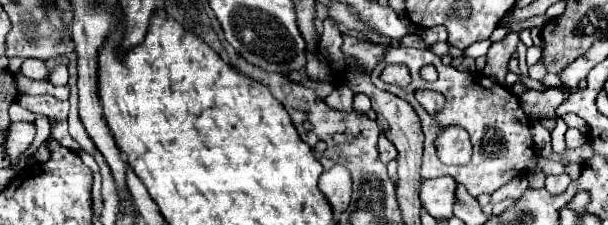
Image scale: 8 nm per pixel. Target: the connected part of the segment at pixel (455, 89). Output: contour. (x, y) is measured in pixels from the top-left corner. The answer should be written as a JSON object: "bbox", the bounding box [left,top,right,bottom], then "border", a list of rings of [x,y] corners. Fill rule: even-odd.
{"bbox":[370,48,534,198],"border":[[[390,48],[386,58],[376,66],[370,74],[373,84],[381,90],[386,90],[404,98],[420,116],[422,120],[422,130],[424,130],[424,156],[422,156],[422,178],[436,178],[436,176],[452,176],[456,182],[464,184],[466,190],[476,198],[480,194],[492,194],[498,190],[502,184],[512,180],[514,176],[524,174],[526,170],[526,160],[534,156],[532,150],[532,136],[530,136],[530,120],[520,108],[518,96],[514,96],[506,86],[494,82],[492,78],[484,76],[482,72],[468,72],[468,70],[456,70],[454,66],[442,66],[440,58],[434,56],[430,50],[416,50],[416,48]],[[391,64],[406,64],[410,70],[410,84],[406,88],[398,84],[384,83],[380,75],[383,68]],[[426,64],[434,64],[438,70],[438,80],[436,82],[426,82],[420,76],[420,68]],[[416,88],[430,88],[438,90],[446,96],[446,106],[438,114],[438,124],[430,118],[430,114],[416,102],[414,90]],[[446,126],[460,126],[470,134],[474,154],[468,166],[444,166],[436,154],[436,136],[442,132]]]}

